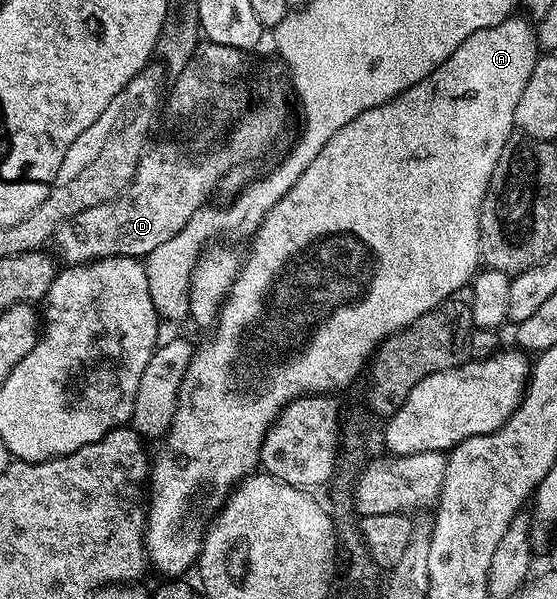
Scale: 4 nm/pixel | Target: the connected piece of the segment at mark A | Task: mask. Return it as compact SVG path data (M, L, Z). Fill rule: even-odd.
M510 16L504 18L499 24L495 24L491 28L483 28L477 30L471 36L467 36L467 40L463 40L463 44L459 44L459 48L455 48L455 52L451 52L451 56L447 56L447 60L443 60L443 64L439 64L435 68L435 72L431 72L423 80L419 80L419 84L415 84L411 88L404 90L399 96L395 96L390 102L379 104L375 108L365 110L359 116L355 116L355 120L351 120L351 124L343 124L343 128L339 128L339 132L335 132L335 136L331 136L331 140L327 140L327 144L323 144L323 148L319 152L319 156L315 156L315 160L311 160L311 164L307 164L307 172L303 172L303 176L299 176L299 180L295 180L295 188L291 188L291 192L287 192L287 196L283 196L283 200L279 200L279 204L275 204L275 208L271 208L271 212L267 212L267 216L263 220L263 224L257 229L257 233L252 235L251 242L253 247L250 248L249 254L242 261L241 271L237 274L237 279L233 281L233 286L229 290L229 295L225 298L224 304L221 306L221 314L217 318L217 325L212 327L211 334L213 339L205 342L202 346L198 345L193 352L193 359L187 368L187 376L181 385L181 391L177 397L177 407L175 408L175 416L173 422L169 426L167 441L169 441L169 458L161 458L152 463L151 466L151 497L147 502L147 517L145 520L145 550L149 554L149 561L152 569L158 570L159 573L165 574L161 576L185 576L188 570L194 569L196 560L201 555L201 545L205 540L207 531L207 523L218 513L226 504L226 499L233 493L235 487L244 482L250 474L258 469L261 460L261 446L265 443L269 430L273 427L274 422L281 417L282 410L294 402L297 398L305 395L332 395L333 390L341 390L344 386L349 386L356 380L361 372L361 368L366 367L367 361L372 357L374 350L393 334L397 334L403 328L407 328L415 320L419 320L419 316L423 316L427 312L431 312L431 308L435 308L443 300L447 300L447 296L454 294L456 290L466 289L472 283L474 274L478 273L479 267L482 265L481 260L481 229L479 228L479 220L481 219L481 205L485 199L485 193L489 187L491 176L495 172L495 164L499 164L499 156L503 152L503 148L514 137L515 134L515 108L519 108L519 96L523 96L523 88L527 88L527 80L531 80L531 72L535 68L539 57L539 43L537 41L537 31L534 23L524 22L518 16Z

